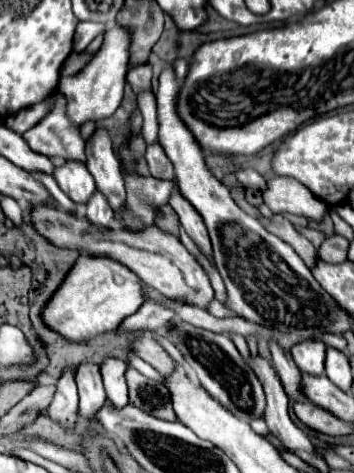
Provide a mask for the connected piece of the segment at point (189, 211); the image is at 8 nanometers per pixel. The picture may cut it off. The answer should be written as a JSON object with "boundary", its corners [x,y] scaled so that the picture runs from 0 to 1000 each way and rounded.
{"boundary":[[[489,404],[483,438],[500,446],[517,484],[523,484],[528,497],[545,505],[545,514],[556,518],[556,526],[562,526],[579,543],[590,543],[590,539],[596,539],[596,514],[590,514],[590,497],[585,497],[585,488],[579,488],[579,471],[573,471],[573,463],[568,463],[568,455],[556,455],[556,446],[506,412],[506,404]]]}

